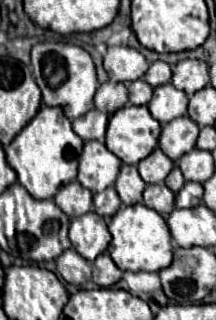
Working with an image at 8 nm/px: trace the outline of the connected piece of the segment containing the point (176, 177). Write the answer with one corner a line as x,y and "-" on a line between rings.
174,166
172,168
172,172
166,176
166,186
172,190
172,192
178,192
182,186
184,186
184,176
182,176
182,172
180,172
180,168
178,166

